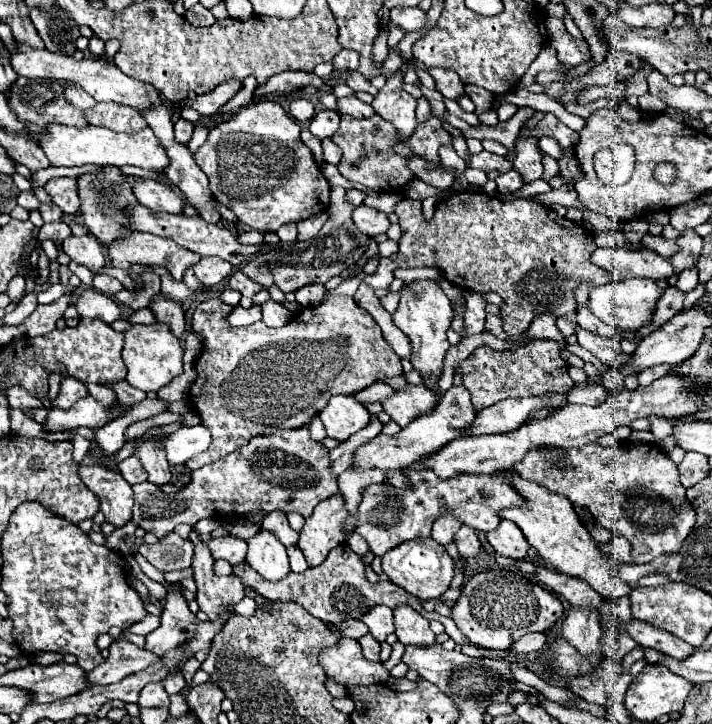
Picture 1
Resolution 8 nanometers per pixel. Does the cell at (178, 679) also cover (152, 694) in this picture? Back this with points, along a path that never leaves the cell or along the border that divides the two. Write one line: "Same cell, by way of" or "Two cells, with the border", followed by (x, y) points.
Two cells, with the border (159, 682), (159, 685), (161, 685), (161, 687), (164, 687), (164, 690), (166, 690), (166, 692), (169, 695), (171, 695)

